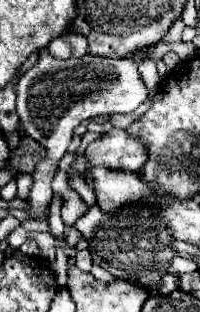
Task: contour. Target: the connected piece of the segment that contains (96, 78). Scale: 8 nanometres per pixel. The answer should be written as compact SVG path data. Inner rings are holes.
M46 48L38 50L38 62L18 80L16 94L16 110L20 120L24 120L26 134L46 150L46 156L32 172L34 182L26 198L30 204L30 218L36 222L46 220L42 214L48 210L52 200L52 178L60 158L66 154L72 130L88 118L134 112L144 100L148 100L148 90L140 80L138 66L132 60L86 54L86 62L56 62ZM78 74L86 80L86 84L78 84Z

